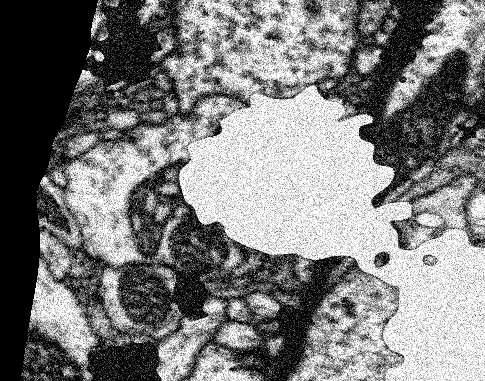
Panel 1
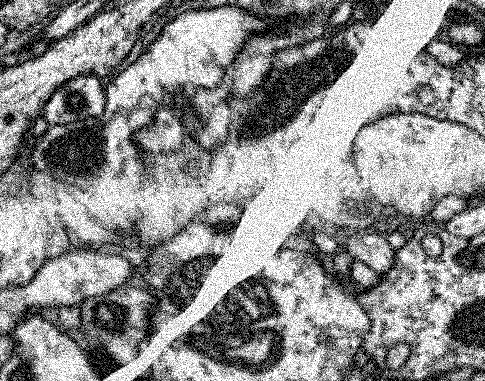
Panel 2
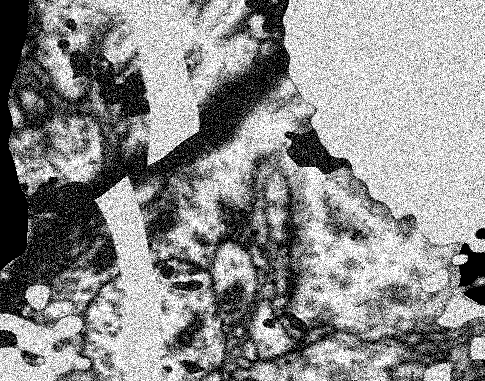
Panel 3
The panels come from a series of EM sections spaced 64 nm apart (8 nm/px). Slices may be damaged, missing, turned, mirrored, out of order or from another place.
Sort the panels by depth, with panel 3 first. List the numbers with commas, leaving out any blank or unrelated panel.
3, 2, 1

